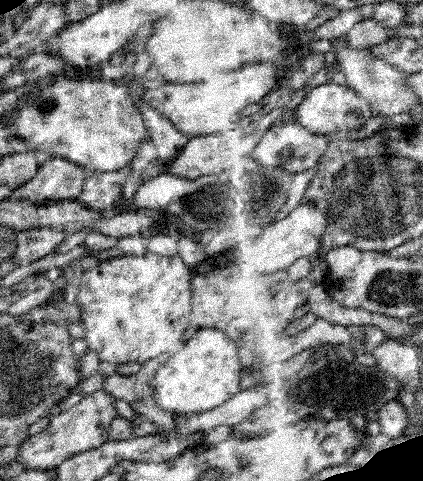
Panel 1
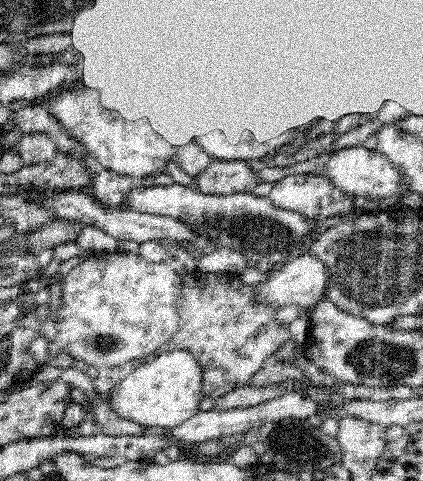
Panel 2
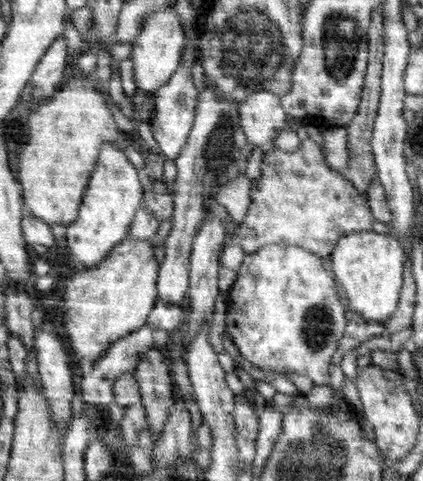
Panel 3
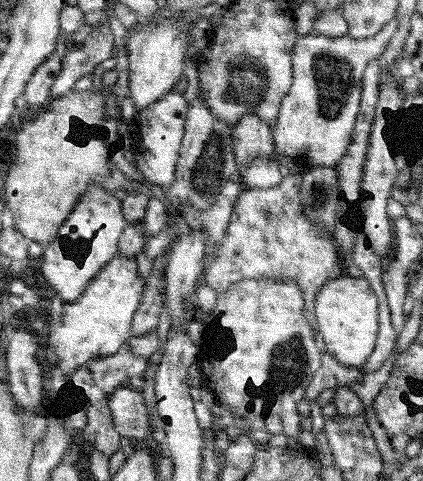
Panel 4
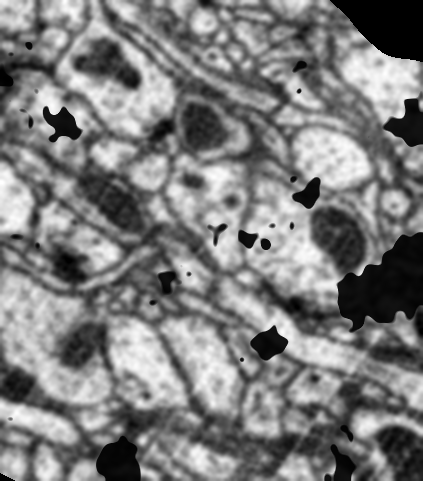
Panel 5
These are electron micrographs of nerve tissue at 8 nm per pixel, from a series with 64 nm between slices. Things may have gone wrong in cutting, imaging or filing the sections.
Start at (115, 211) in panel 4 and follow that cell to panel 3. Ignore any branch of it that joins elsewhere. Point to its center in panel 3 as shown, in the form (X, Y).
(115, 195)

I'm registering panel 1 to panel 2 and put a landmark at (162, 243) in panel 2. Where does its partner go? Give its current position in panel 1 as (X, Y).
(164, 234)

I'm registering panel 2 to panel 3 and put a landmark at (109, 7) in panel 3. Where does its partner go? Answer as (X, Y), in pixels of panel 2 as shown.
(418, 127)

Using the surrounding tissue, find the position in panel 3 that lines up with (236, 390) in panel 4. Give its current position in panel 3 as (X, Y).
(266, 355)

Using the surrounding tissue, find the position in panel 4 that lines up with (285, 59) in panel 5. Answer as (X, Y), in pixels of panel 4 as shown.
(418, 237)

